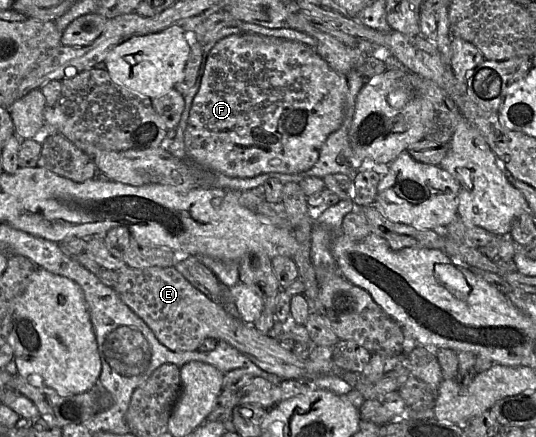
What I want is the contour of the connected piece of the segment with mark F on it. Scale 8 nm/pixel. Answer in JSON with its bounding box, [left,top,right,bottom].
[184,32,347,178]

